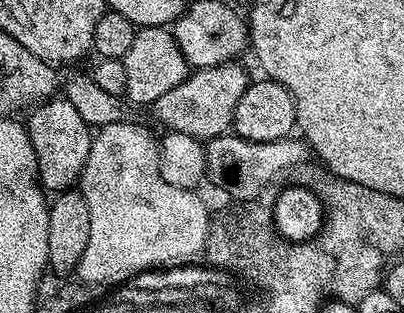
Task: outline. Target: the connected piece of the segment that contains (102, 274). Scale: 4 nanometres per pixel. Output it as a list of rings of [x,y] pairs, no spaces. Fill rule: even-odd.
[[[117,122],[100,126],[93,138],[79,182],[81,194],[87,199],[91,211],[91,236],[87,238],[87,248],[83,250],[83,257],[75,270],[76,276],[81,276],[78,278],[90,287],[117,287],[137,273],[158,267],[180,266],[192,262],[196,253],[201,255],[205,252],[211,228],[209,209],[196,197],[198,194],[194,190],[171,187],[171,183],[163,179],[159,171],[158,142],[148,131],[144,125]]]

